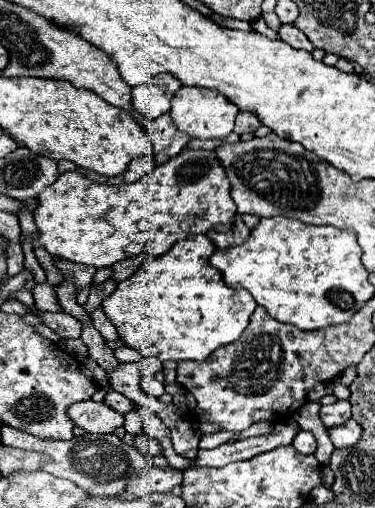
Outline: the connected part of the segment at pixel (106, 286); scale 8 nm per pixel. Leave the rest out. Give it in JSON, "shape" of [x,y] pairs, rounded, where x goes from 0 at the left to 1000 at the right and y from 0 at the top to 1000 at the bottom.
{"shape":[[[291,549],[291,553],[269,557],[269,561],[243,561],[243,569],[237,569],[237,589],[232,589],[232,596],[227,596],[227,612],[243,616],[253,604],[264,604],[269,593],[275,593],[307,565],[312,565],[312,553],[301,553],[301,549]]]}

